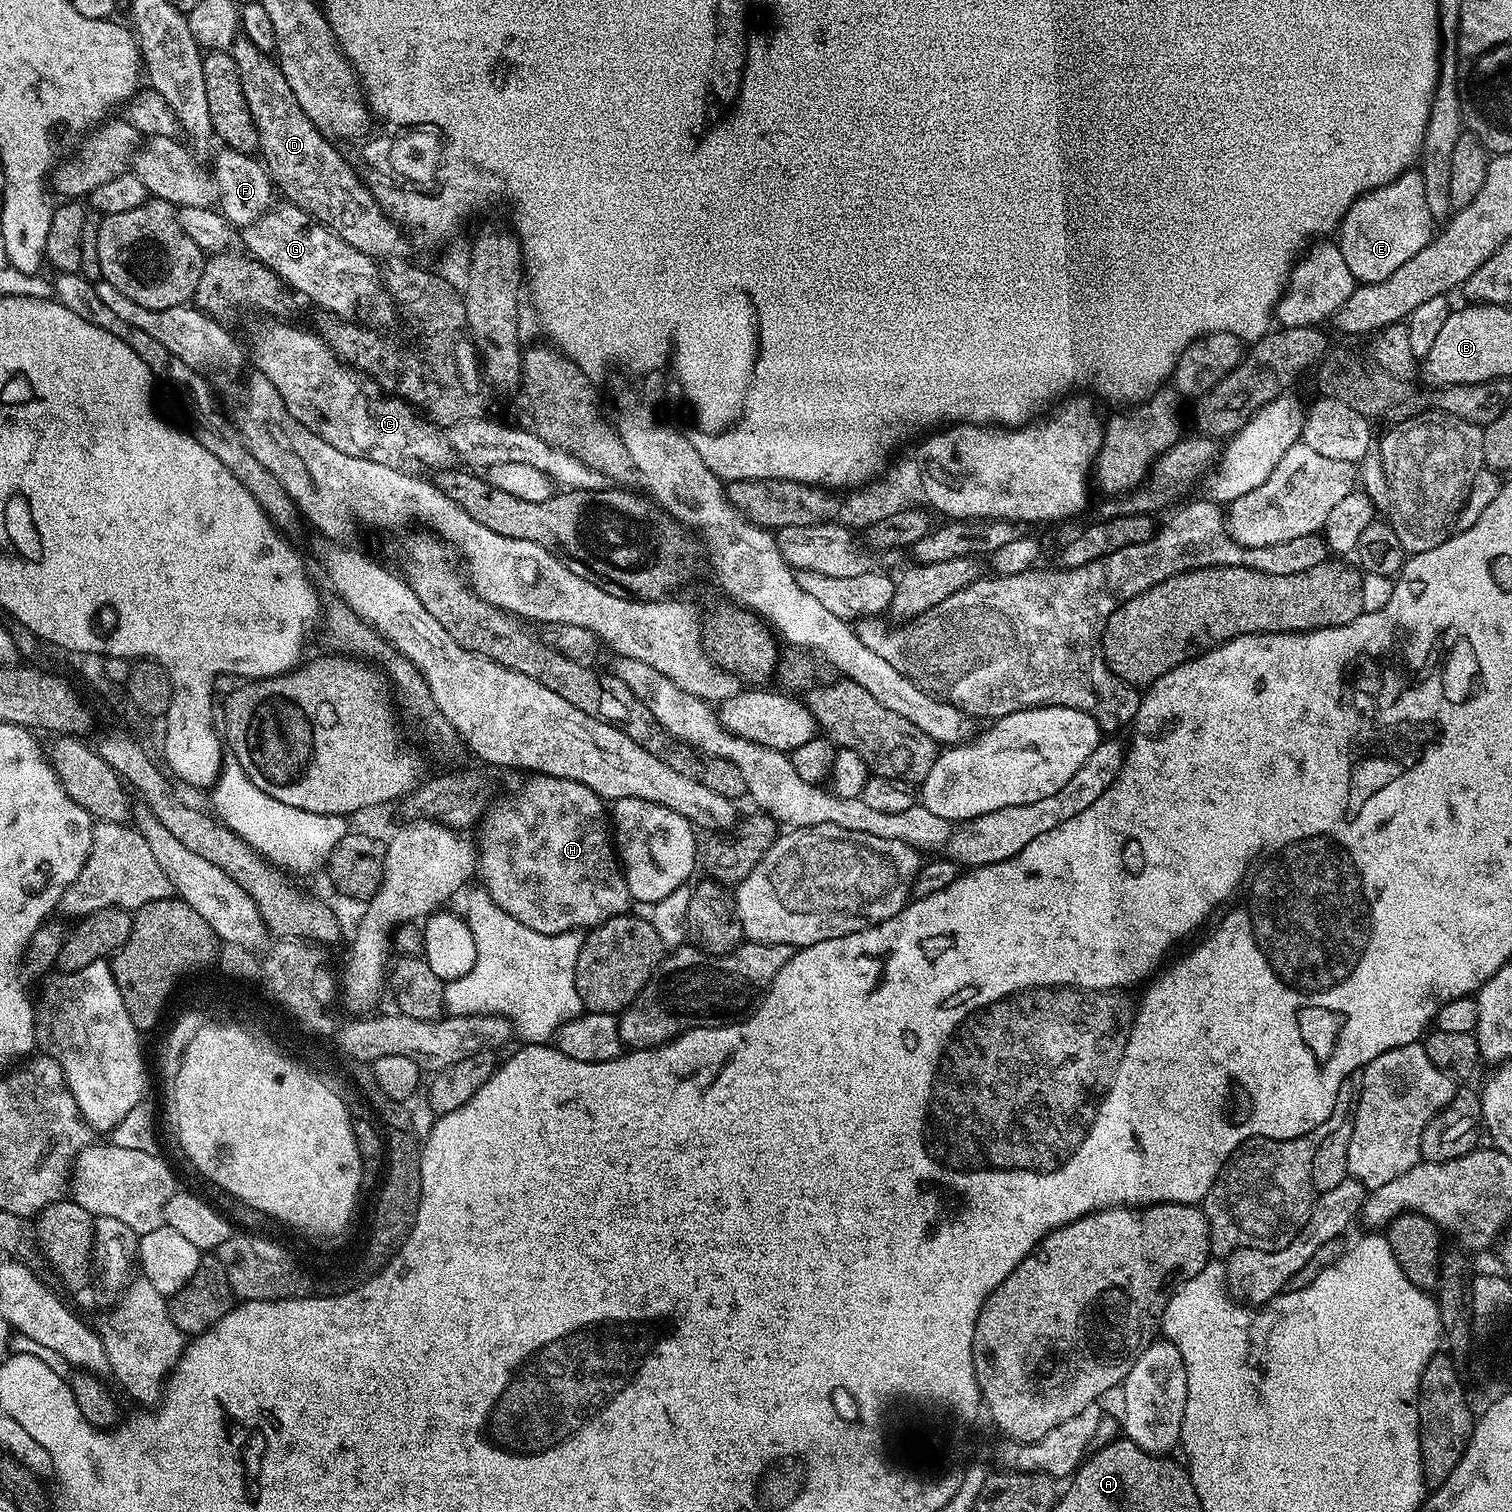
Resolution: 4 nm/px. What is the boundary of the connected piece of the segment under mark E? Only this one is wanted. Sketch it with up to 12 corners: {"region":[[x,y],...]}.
{"region":[[1417,169],[1356,199],[1338,225],[1358,284],[1390,277],[1429,243]]}

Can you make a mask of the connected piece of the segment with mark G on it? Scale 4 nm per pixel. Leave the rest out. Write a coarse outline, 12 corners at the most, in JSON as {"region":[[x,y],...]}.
{"region":[[273,203],[249,257],[341,321],[387,330],[377,261],[306,210]]}

